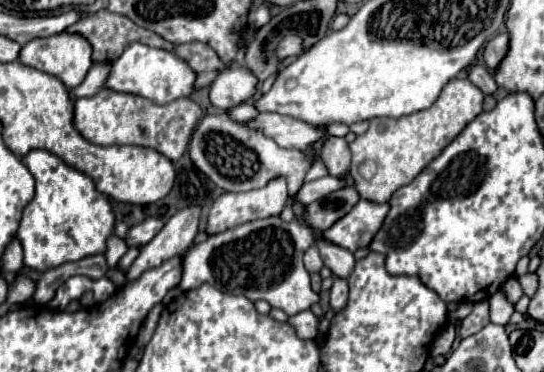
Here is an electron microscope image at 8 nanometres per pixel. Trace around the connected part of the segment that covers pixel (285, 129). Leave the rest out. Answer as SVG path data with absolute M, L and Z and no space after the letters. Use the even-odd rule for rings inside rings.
M263 112L247 124L251 128L261 128L267 136L271 136L283 148L309 150L317 142L325 140L327 136L325 130L315 128L303 120L297 120L293 116L283 116L283 114L271 114L271 112Z

